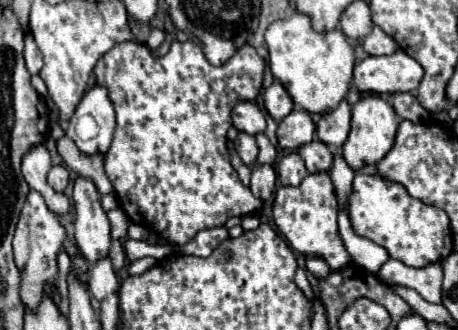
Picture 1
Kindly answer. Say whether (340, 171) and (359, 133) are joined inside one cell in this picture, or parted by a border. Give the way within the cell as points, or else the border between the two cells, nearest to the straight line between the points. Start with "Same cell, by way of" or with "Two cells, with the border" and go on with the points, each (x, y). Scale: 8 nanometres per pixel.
Two cells, with the border (339, 152), (341, 156), (346, 160), (346, 163), (348, 163), (348, 165), (355, 172)

